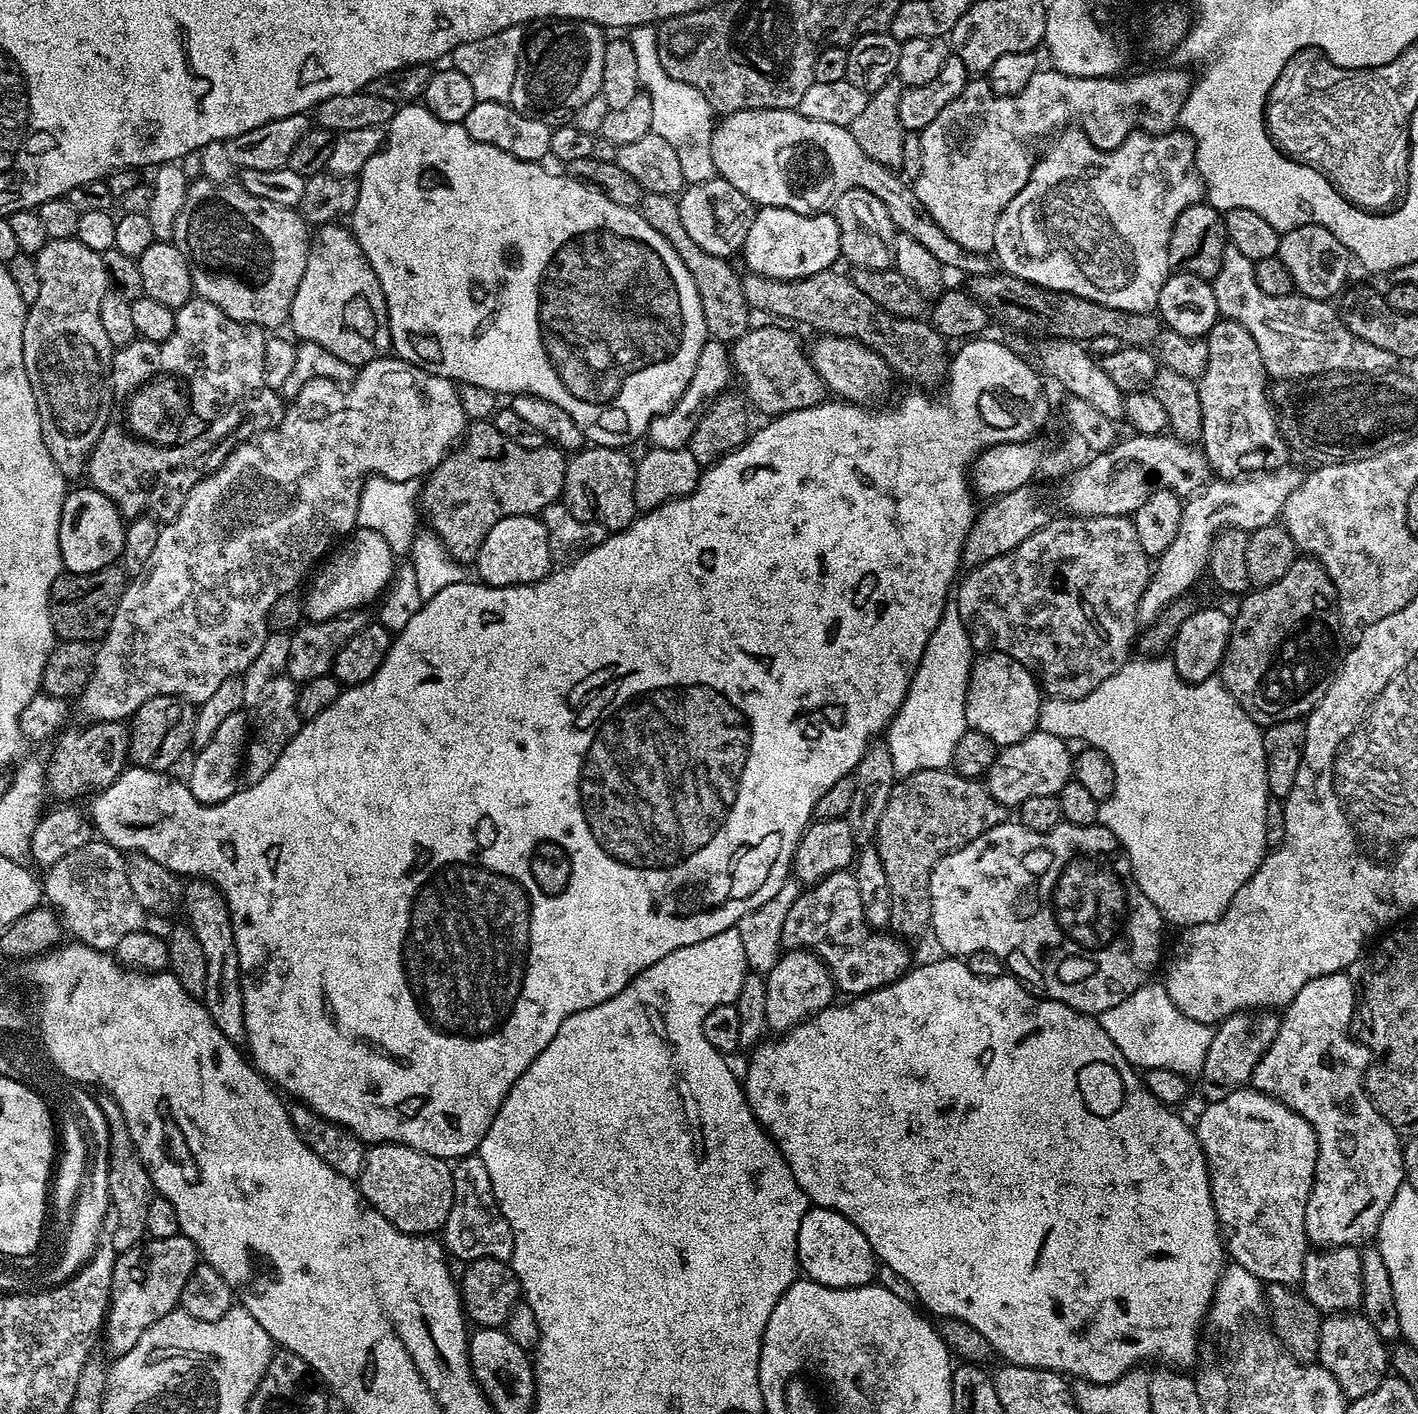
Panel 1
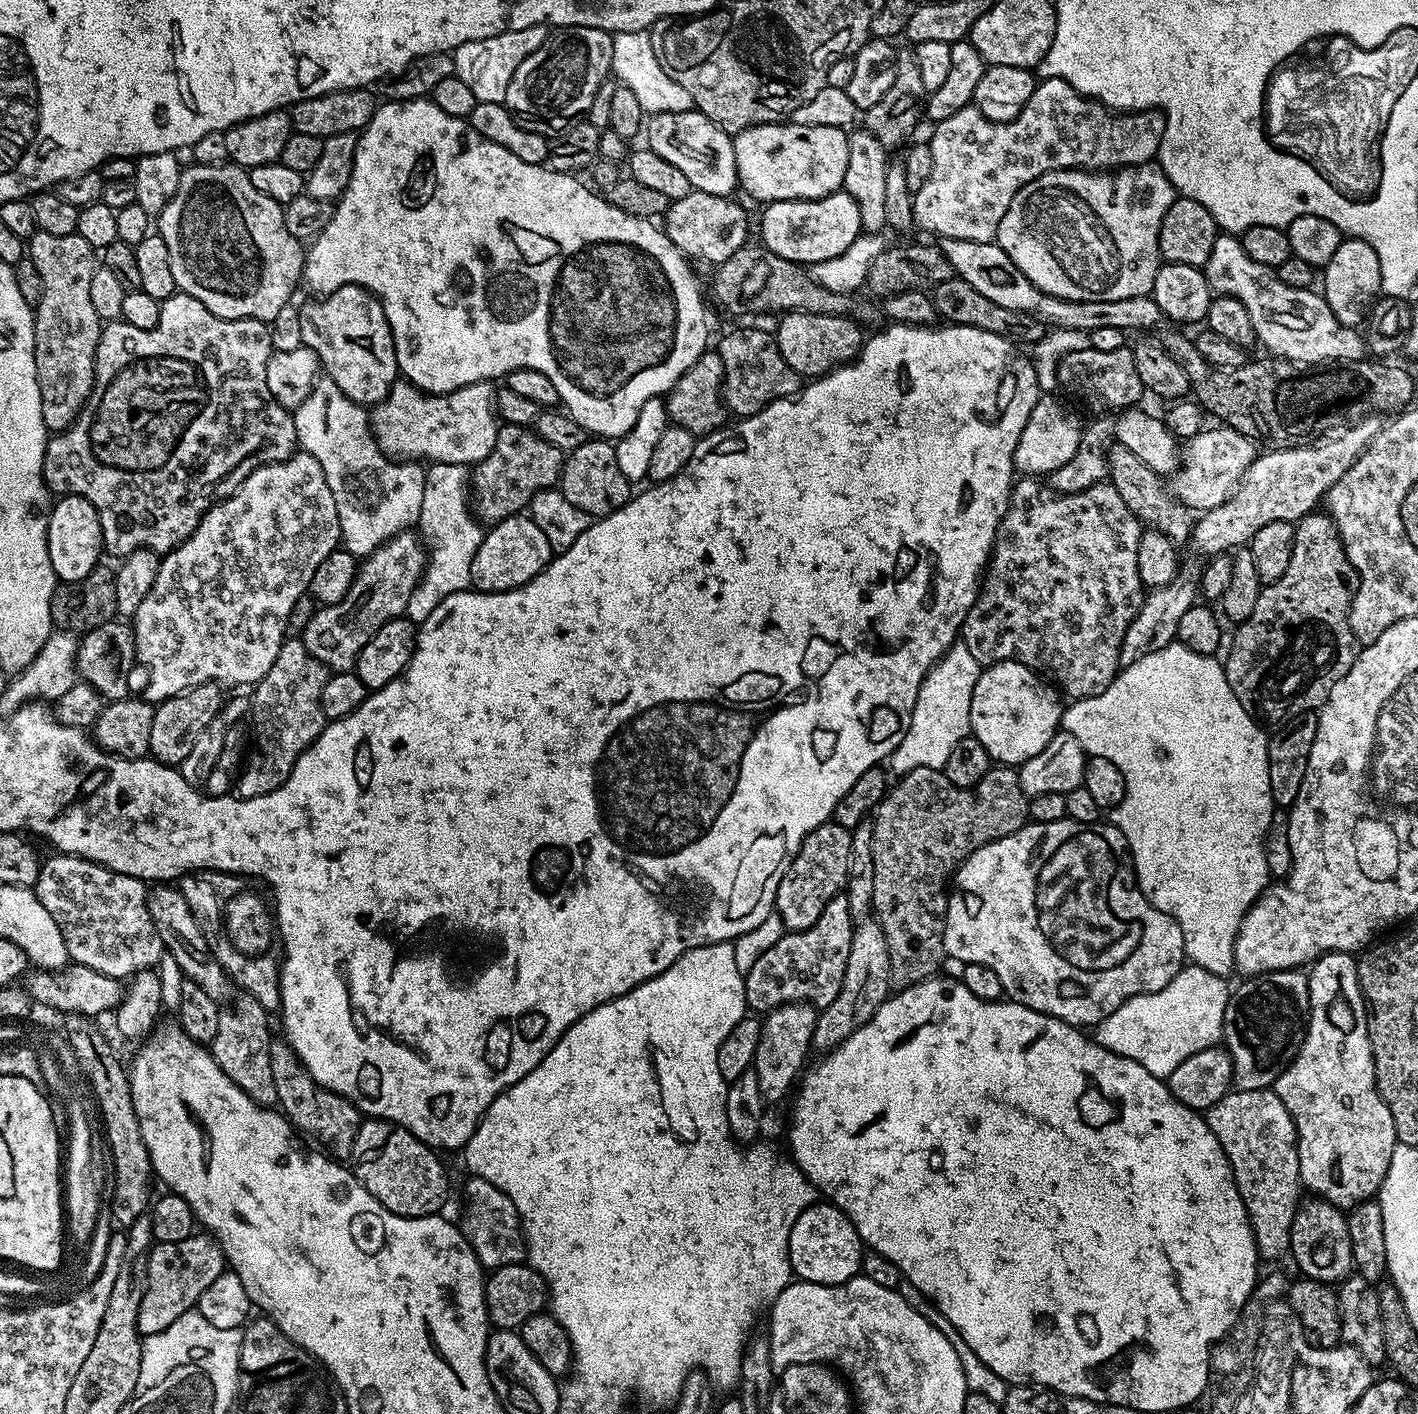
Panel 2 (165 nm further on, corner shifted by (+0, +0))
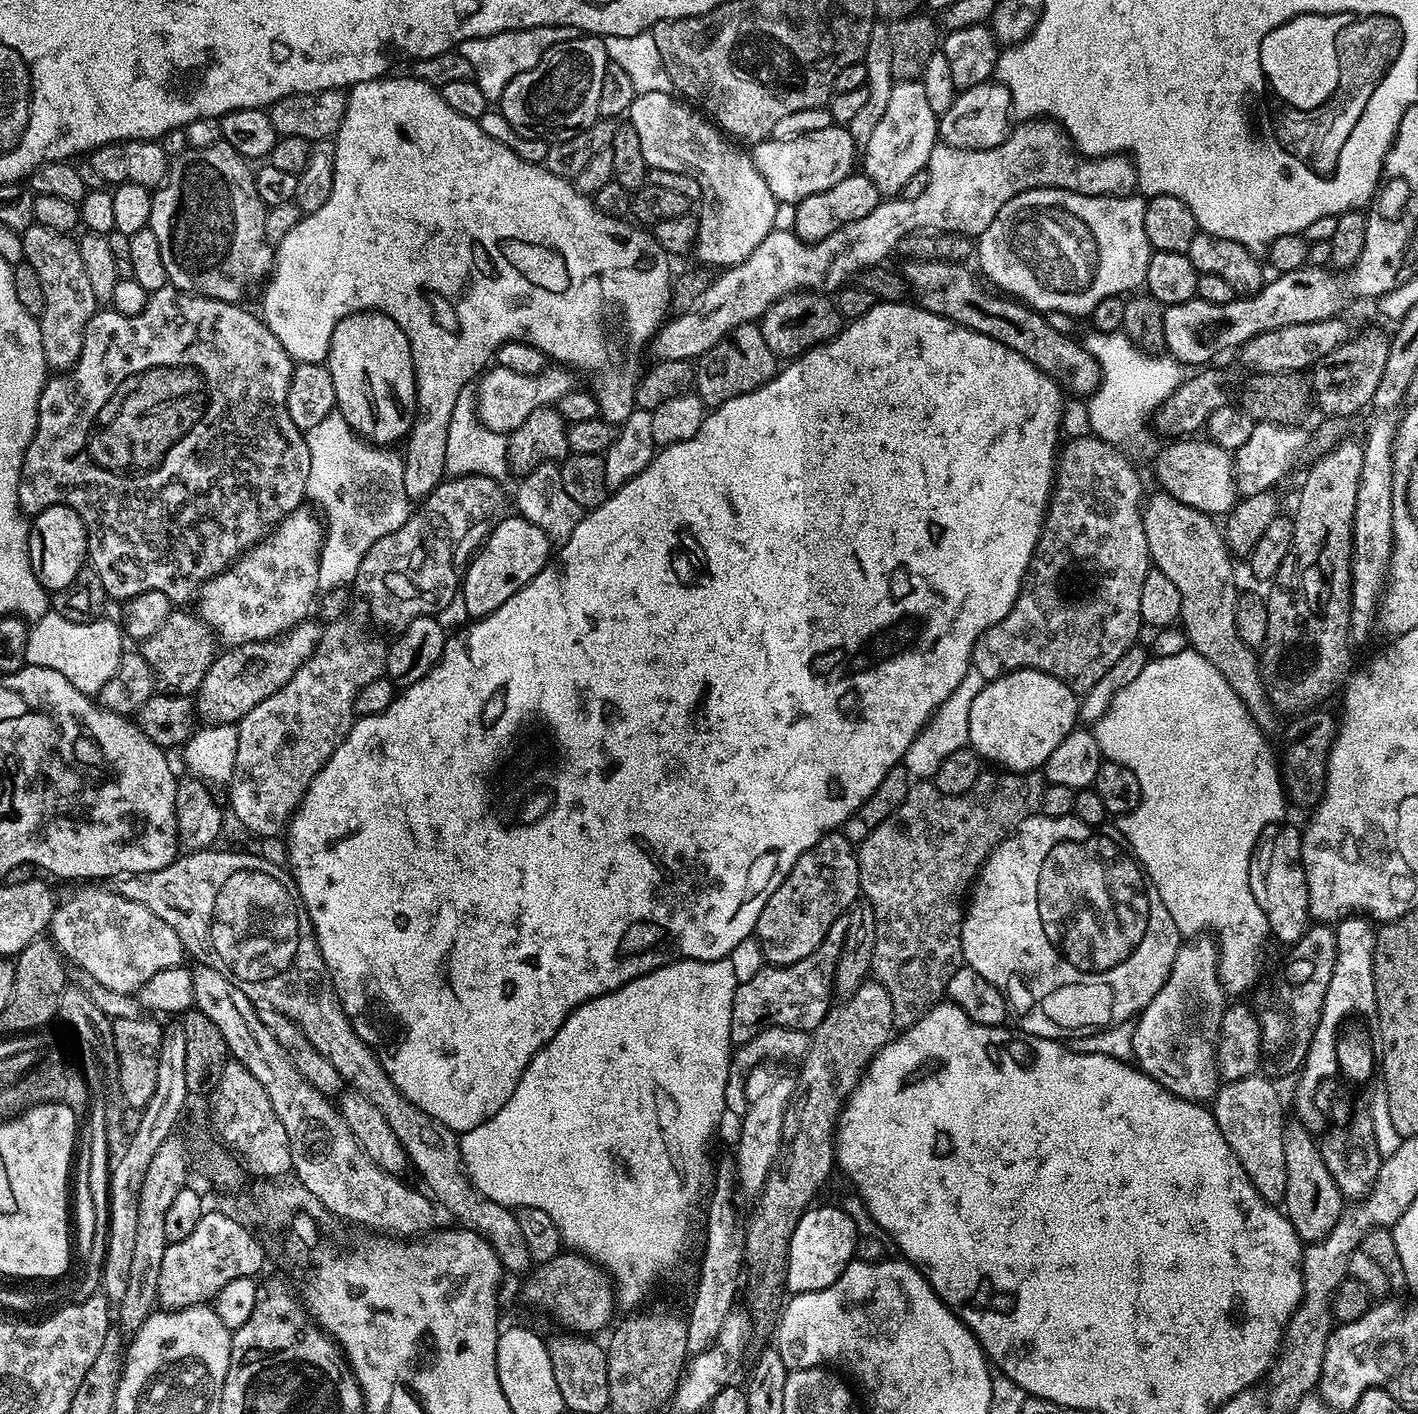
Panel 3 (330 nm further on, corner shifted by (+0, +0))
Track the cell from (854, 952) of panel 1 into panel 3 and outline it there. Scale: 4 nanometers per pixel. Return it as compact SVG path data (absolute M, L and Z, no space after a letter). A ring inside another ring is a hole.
M843 918L834 922L820 945L793 964L763 966L748 982L737 983L732 999L730 1034L733 1045L745 1044L753 1030L765 1026L811 1030L826 1018L834 997L834 970L846 934ZM832 1000L832 1001L831 1001Z

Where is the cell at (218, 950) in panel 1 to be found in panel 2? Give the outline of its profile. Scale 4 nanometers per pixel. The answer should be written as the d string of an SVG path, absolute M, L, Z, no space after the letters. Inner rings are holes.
M240 994L236 1001L233 999L232 1012L228 1010L221 1011L218 1018L218 1034L214 1034L210 1051L214 1062L218 1062L218 1066L226 1074L226 1078L230 1078L230 1082L238 1085L243 1092L250 1098L254 1098L254 1102L265 1106L276 1104L276 1095L274 1094L274 1074L270 1071L270 1042L274 1038L274 1032L268 1029L269 1009L263 1008L253 996Z

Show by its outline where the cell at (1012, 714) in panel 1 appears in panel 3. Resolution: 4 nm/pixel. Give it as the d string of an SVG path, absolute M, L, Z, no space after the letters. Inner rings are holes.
M1019 668L1017 672L1008 672L1004 676L999 676L996 680L990 680L985 683L982 694L978 694L978 698L974 698L974 706L970 706L970 730L968 731L968 744L975 752L985 761L988 760L989 765L999 766L1001 769L1009 772L1031 772L1033 770L1043 769L1044 763L1050 758L1050 754L1054 754L1054 750L1058 750L1058 742L1062 742L1062 738L1066 738L1066 734L1070 734L1073 728L1078 724L1078 696L1077 693L1070 690L1070 686L1066 686L1058 678L1054 678L1045 672L1039 672L1033 668Z

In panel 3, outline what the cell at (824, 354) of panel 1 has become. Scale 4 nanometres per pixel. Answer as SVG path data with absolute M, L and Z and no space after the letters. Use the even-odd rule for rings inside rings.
M805 290L803 292L791 292L783 296L778 302L774 302L764 311L760 317L760 329L762 338L766 338L766 346L778 358L795 358L803 356L812 348L820 344L827 344L840 333L842 317L835 303L827 295L816 290Z

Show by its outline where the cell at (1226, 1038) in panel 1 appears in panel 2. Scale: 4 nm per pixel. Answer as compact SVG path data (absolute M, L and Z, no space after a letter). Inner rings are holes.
M1298 968L1274 970L1263 972L1261 976L1249 976L1240 983L1244 984L1238 985L1237 988L1235 985L1234 991L1229 995L1222 1037L1223 1047L1228 1049L1232 1059L1232 1082L1237 1092L1271 1089L1290 1059L1290 1049L1299 1048L1300 1043L1304 1041L1310 1006L1308 972Z

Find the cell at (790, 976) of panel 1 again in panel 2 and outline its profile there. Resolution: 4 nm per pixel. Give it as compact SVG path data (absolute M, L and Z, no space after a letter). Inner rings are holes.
M797 1002L778 1006L763 1017L760 1026L760 1041L752 1059L752 1067L758 1074L758 1086L762 1090L765 1101L780 1100L788 1091L789 1093L793 1091L798 1077L806 1068L804 1059L812 1048L812 1035L817 1015L817 1009L811 1004Z

